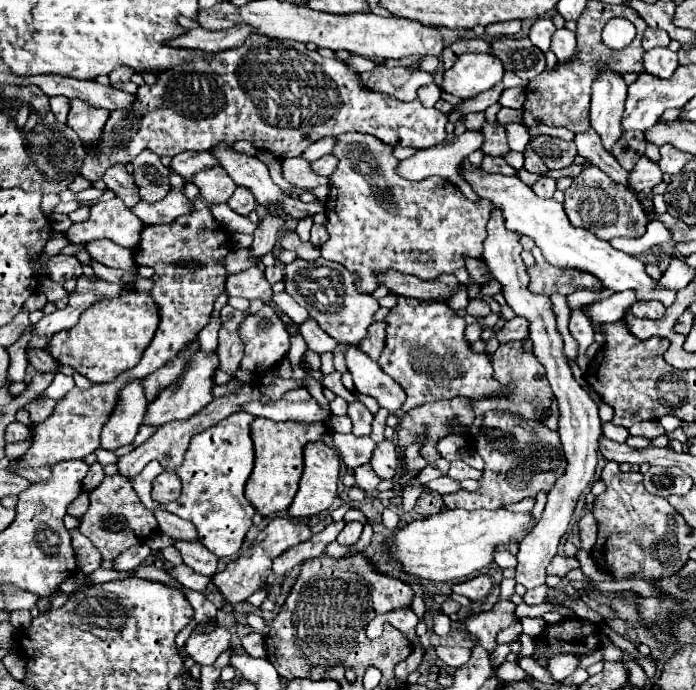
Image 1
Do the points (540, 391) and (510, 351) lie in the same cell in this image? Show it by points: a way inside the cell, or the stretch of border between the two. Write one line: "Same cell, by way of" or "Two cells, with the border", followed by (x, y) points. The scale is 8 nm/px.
Same cell, by way of (526, 370)

